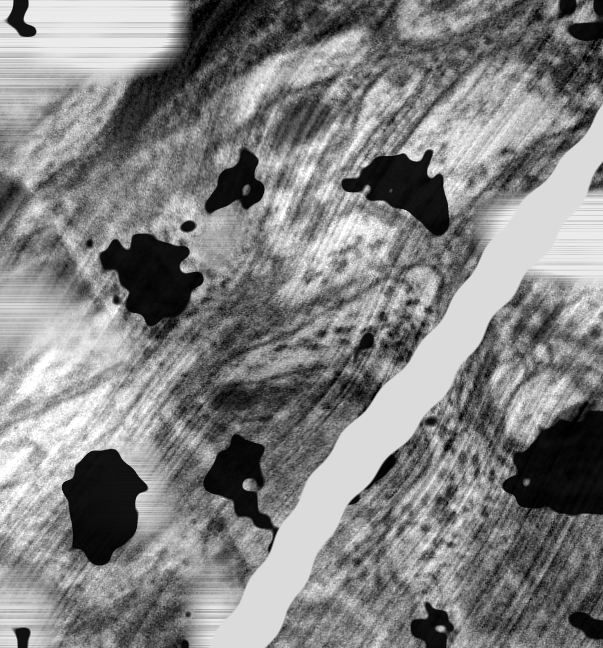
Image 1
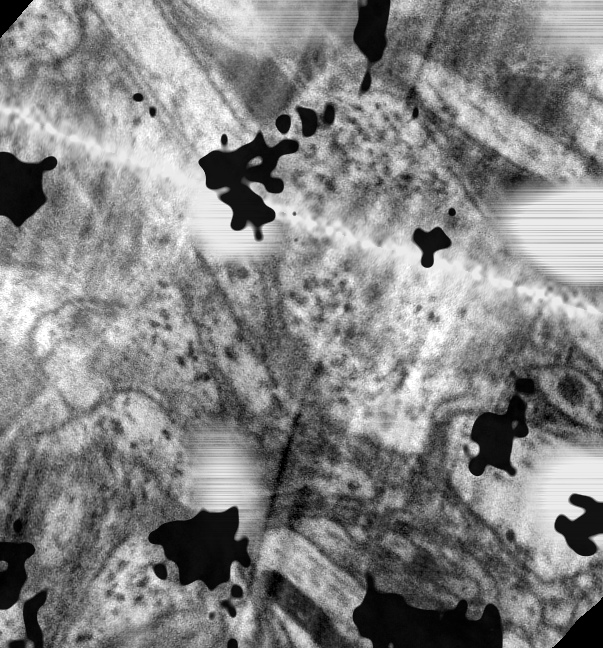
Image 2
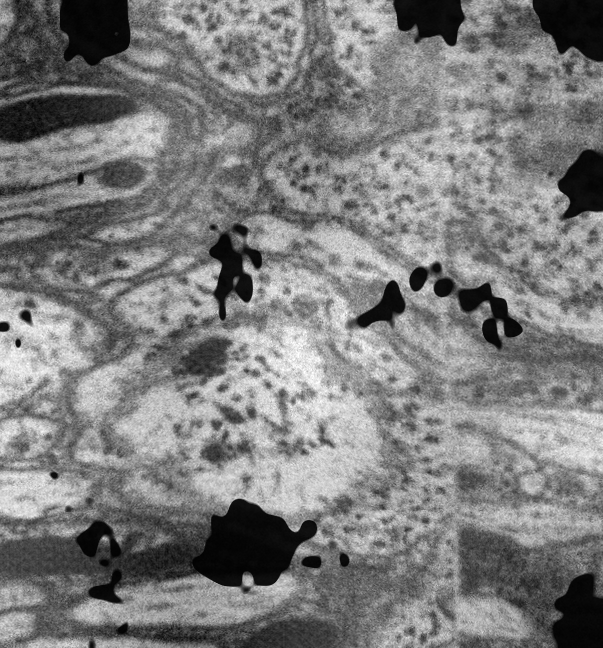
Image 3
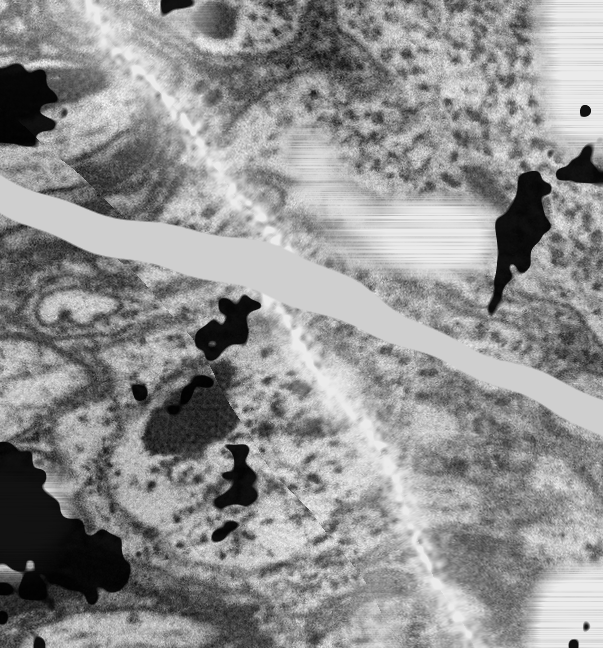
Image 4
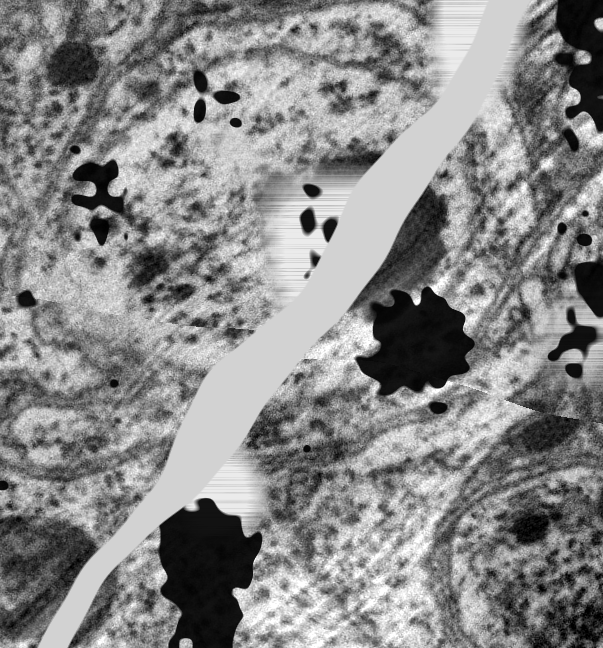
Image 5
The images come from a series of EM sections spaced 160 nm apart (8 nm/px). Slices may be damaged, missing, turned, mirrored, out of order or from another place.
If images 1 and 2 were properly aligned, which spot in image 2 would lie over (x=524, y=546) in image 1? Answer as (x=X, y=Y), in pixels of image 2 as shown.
(x=140, y=554)

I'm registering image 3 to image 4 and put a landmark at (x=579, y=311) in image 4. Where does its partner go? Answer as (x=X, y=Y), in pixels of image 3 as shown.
(x=602, y=348)

